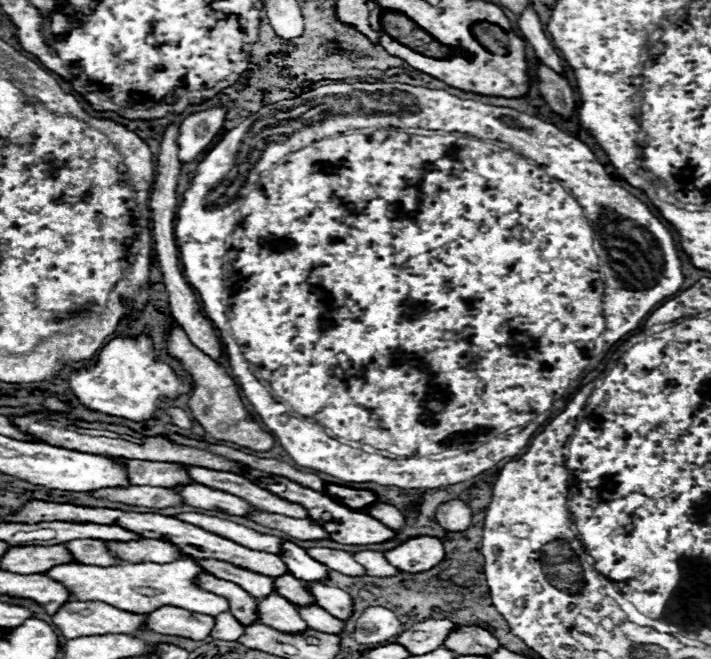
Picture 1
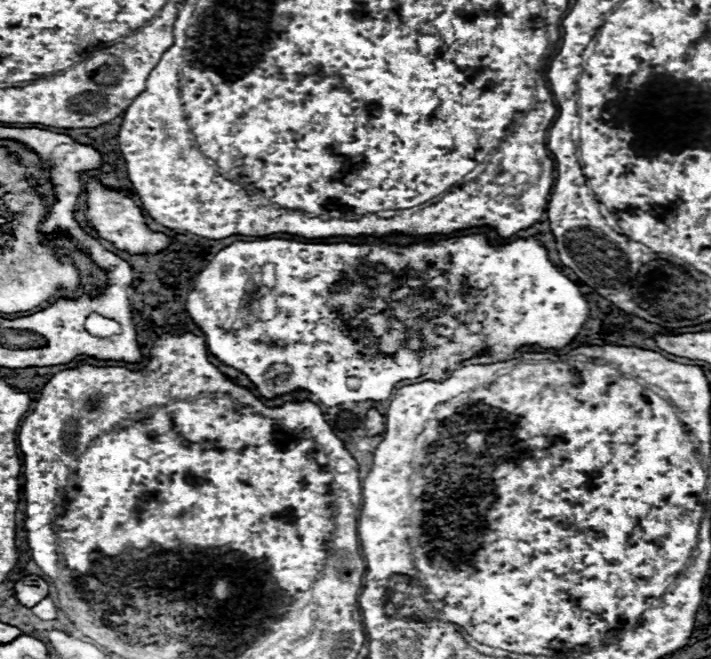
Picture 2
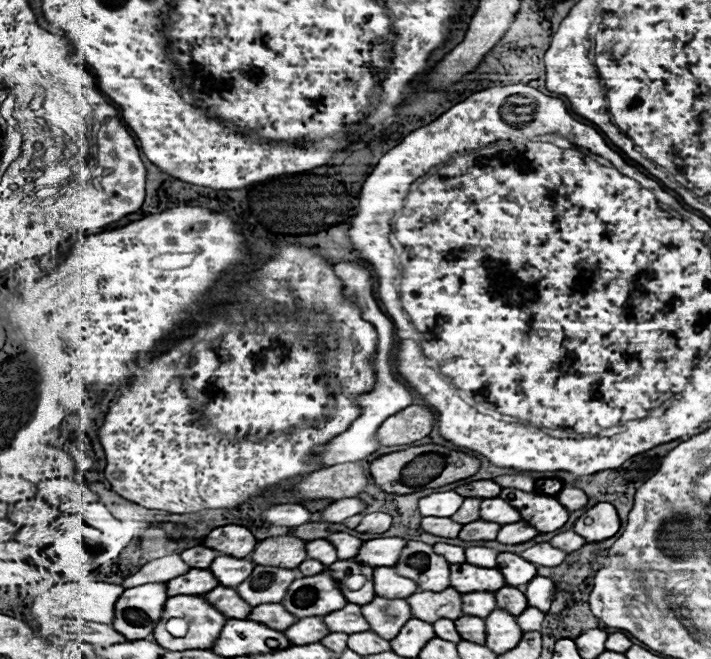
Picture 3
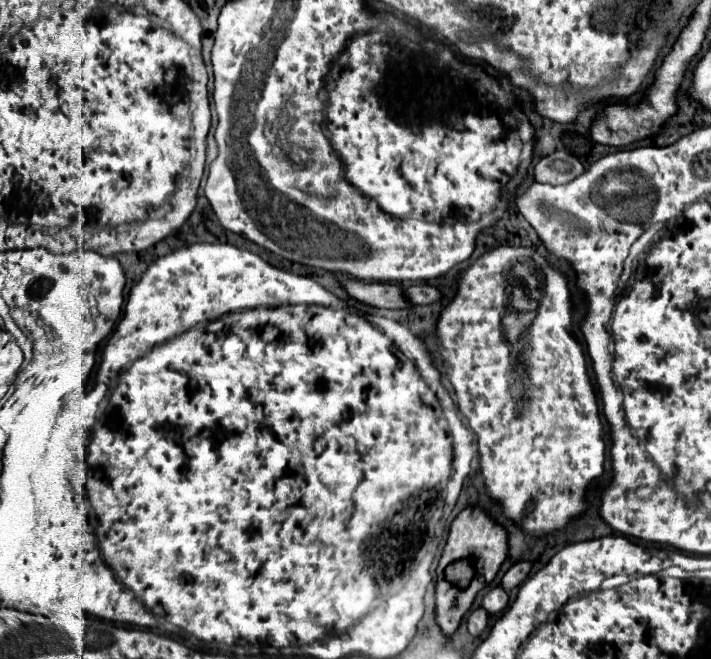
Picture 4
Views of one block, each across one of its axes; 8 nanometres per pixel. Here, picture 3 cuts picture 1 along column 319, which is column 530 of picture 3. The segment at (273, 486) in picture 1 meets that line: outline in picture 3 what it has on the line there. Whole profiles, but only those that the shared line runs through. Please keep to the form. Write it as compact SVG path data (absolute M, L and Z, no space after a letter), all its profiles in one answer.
M504 488L500 496L504 496L504 500L508 500L514 508L520 508L522 520L536 524L536 530L542 534L554 532L568 522L570 512L554 496L522 492L516 488Z

